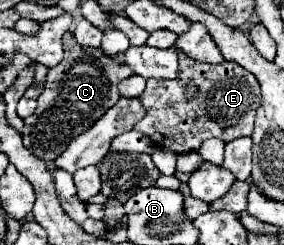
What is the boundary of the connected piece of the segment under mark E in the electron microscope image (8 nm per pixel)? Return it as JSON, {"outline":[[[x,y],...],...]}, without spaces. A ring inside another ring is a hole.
{"outline":[[[179,53],[179,65],[181,77],[177,81],[147,81],[147,87],[139,97],[147,109],[147,115],[135,125],[135,129],[145,133],[153,143],[157,143],[157,147],[173,149],[173,153],[197,151],[209,137],[223,139],[225,143],[239,137],[249,137],[253,131],[257,107],[261,105],[257,79],[249,71],[229,61],[211,65],[185,57],[185,53]],[[189,81],[199,87],[199,95],[193,101],[185,95],[185,87]]]}

